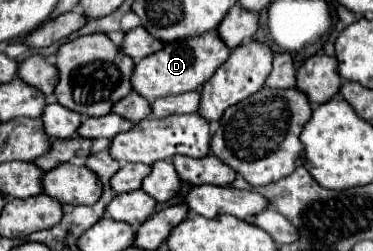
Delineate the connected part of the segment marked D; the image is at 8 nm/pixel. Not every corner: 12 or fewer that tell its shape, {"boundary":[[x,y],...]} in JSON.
{"boundary":[[216,31],[164,43],[136,63],[150,103],[198,91],[228,59]]}

